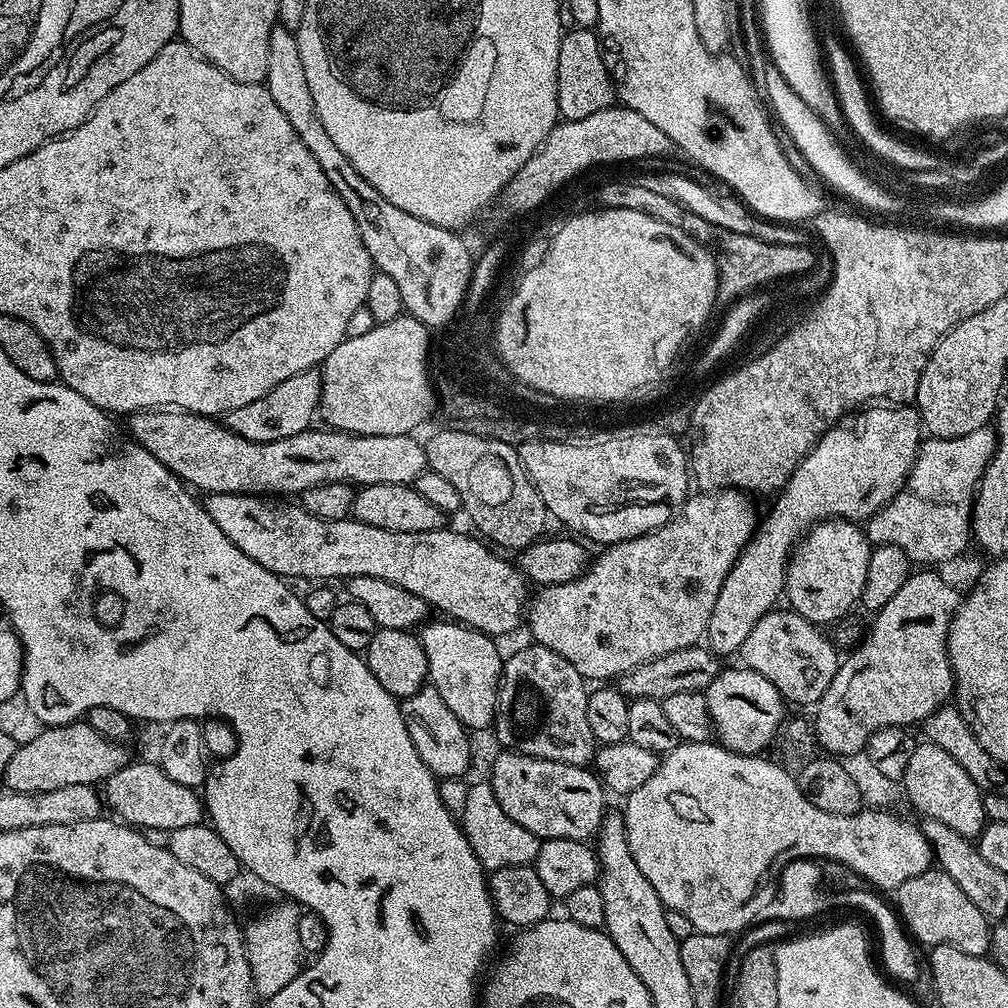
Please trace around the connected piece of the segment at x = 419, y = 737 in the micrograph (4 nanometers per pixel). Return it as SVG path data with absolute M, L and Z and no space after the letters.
M424 685L414 694L403 697L400 713L406 722L410 740L418 750L427 768L439 779L459 779L470 764L470 736L460 719L456 718L450 706L446 705L436 687Z

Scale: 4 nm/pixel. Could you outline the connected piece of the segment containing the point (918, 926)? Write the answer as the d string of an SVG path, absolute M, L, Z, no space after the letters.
M929 870L914 878L906 878L894 889L894 908L903 926L917 941L935 946L949 944L966 954L988 956L992 946L992 928L987 916L966 898L962 886L950 878L950 874Z

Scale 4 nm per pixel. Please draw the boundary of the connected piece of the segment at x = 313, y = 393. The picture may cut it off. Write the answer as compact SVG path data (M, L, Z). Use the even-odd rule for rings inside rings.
M311 368L286 378L286 382L278 382L270 394L262 394L262 398L249 402L247 406L230 410L226 413L226 427L250 442L278 442L290 438L313 427L312 419L317 419L321 394L322 378L316 368Z

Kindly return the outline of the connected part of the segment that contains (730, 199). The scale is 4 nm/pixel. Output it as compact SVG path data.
M648 172L636 176L634 182L659 195L665 195L666 198L672 198L674 201L686 205L688 209L694 211L694 214L701 215L706 222L711 222L736 234L748 234L760 241L778 245L805 245L807 243L805 232L796 229L795 225L767 221L763 217L749 212L747 205L739 197L728 192L722 194L716 190L713 191L682 174L676 172Z

